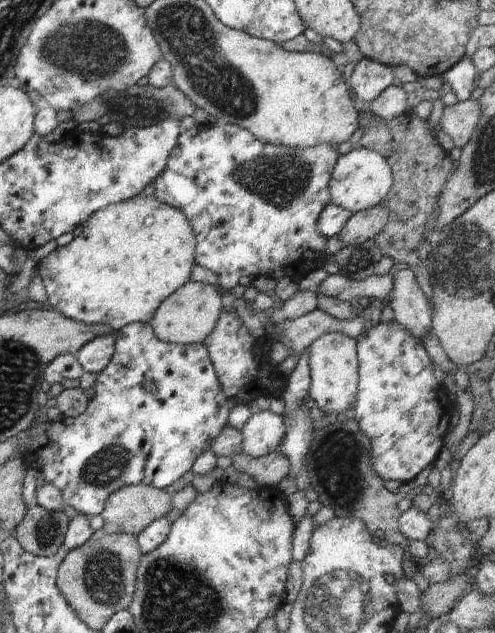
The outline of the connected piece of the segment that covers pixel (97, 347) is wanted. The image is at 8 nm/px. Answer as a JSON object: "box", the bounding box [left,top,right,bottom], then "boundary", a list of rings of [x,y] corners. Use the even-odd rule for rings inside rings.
{"box":[74,334,115,373],"boundary":[[[105,334],[86,343],[74,356],[81,364],[84,372],[99,373],[107,367],[111,356],[115,353],[113,334]]]}

